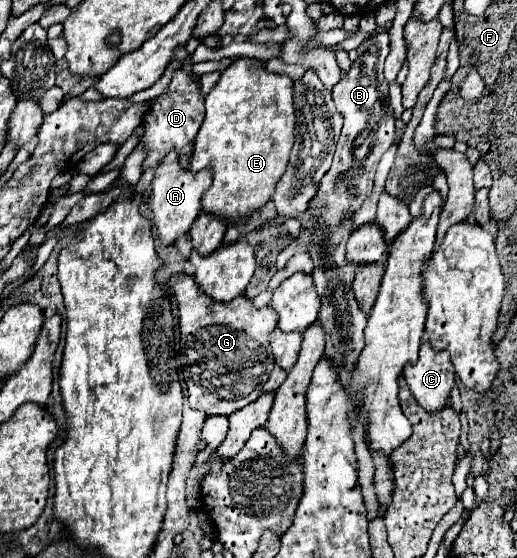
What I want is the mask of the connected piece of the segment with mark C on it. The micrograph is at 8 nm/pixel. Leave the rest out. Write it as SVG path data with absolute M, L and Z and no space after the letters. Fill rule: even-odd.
M424 342L420 346L418 362L404 368L404 378L412 396L426 412L436 414L448 406L456 380L448 352L434 352L430 344Z

